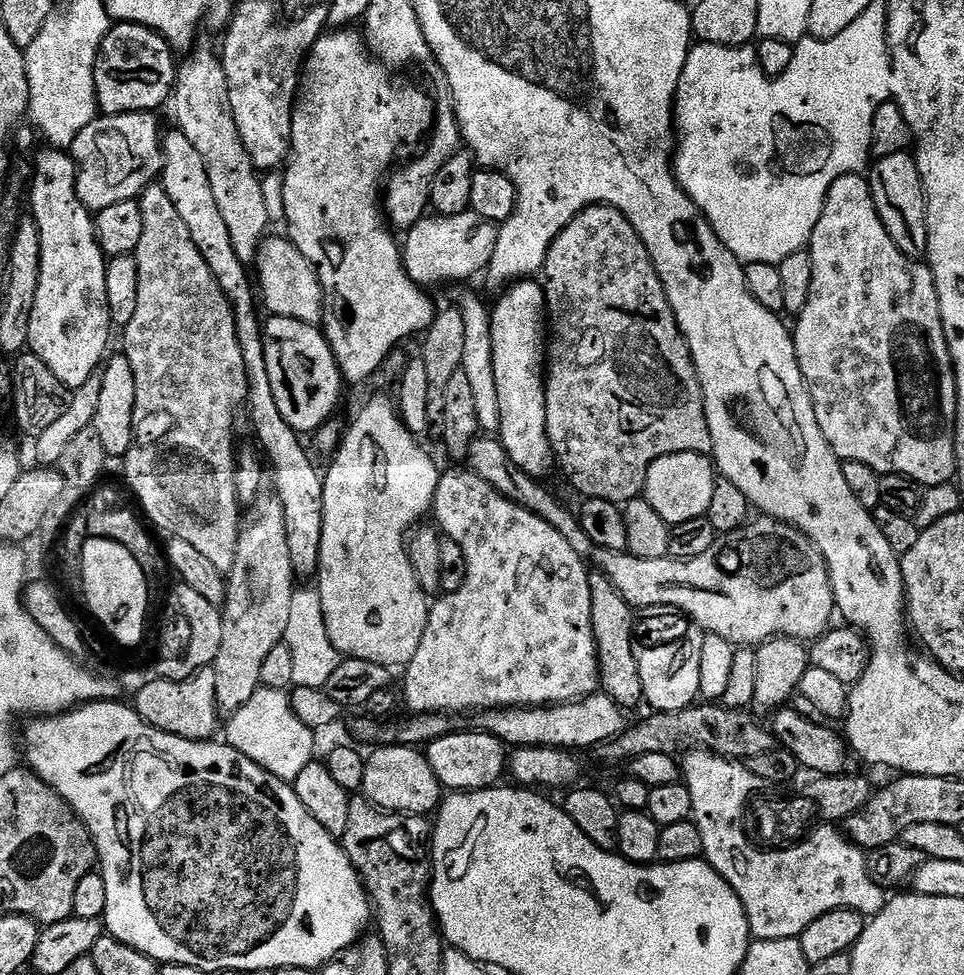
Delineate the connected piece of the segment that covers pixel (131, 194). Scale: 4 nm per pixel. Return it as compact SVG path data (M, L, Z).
M127 112L117 116L97 115L74 138L70 155L76 162L76 193L93 213L118 202L135 200L164 171L162 127L150 112Z

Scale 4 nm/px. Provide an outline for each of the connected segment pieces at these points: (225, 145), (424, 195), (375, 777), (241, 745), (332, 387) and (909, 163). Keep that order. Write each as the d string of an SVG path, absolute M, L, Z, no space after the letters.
M197 47L187 57L189 60L185 64L183 61L179 65L176 74L176 86L174 89L174 104L176 100L175 127L182 134L186 134L186 138L190 138L194 150L198 150L198 154L202 154L210 174L210 190L214 190L214 198L218 201L218 210L222 214L222 219L226 222L227 229L230 230L230 242L234 242L234 250L238 253L240 261L248 266L257 259L260 245L266 239L266 233L268 232L266 230L270 228L270 221L266 214L265 199L262 198L262 186L260 185L262 176L256 167L252 165L250 154L238 134L238 126L232 117L228 79L224 73L221 57L217 53L215 56L208 48L199 48Z
M441 79L439 83L436 92L434 91L436 122L430 133L430 139L427 141L427 144L429 143L428 152L421 151L419 153L421 156L413 164L406 165L405 168L397 167L387 177L386 187L382 192L382 212L387 223L393 229L407 230L415 226L419 220L424 219L432 202L431 190L435 184L436 176L446 166L448 160L454 158L456 152L461 151L462 148L458 114L456 113L454 94L450 90L450 82Z
M397 743L376 746L367 753L364 765L366 778L362 795L376 807L383 808L385 812L402 812L405 816L423 817L439 809L442 803L442 785L434 774L427 755L419 747Z
M261 686L254 698L250 698L246 706L242 706L242 710L227 717L226 728L227 724L227 744L279 780L294 782L298 774L302 774L302 770L313 763L317 733L302 726L298 714L294 714L292 709L291 695L285 690L270 690Z
M269 315L263 321L262 329L264 332L264 349L266 350L266 371L270 373L270 386L274 390L274 402L278 402L278 410L282 410L282 418L293 430L301 434L307 434L307 432L308 434L314 434L322 425L328 423L329 420L337 415L336 407L340 404L340 384L342 385L342 377L336 365L334 354L328 345L328 340L324 337L323 331L317 325L307 324L304 321L297 320L297 318Z
M911 151L881 156L871 165L870 183L874 206L886 226L886 234L902 250L902 254L913 258L924 258L928 254L928 204L924 200L924 183L918 174L916 157Z

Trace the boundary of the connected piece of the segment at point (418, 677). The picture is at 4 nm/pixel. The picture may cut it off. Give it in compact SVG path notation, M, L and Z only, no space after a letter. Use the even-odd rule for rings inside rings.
M470 470L463 471L445 471L441 475L438 490L434 494L431 515L436 516L435 523L439 531L447 539L458 542L458 546L462 546L462 554L466 554L466 582L462 582L462 590L441 595L428 609L428 621L426 630L422 634L422 642L418 642L418 651L406 665L405 672L408 673L404 676L402 700L406 708L408 704L407 711L412 714L426 712L479 714L498 708L538 708L550 704L568 704L571 700L580 699L581 696L594 695L600 688L600 663L590 614L590 582L588 581L590 568L585 557L578 555L574 546L570 546L570 542L566 542L566 538L562 538L562 534L558 534L558 530L550 526L550 522L510 502L505 496L498 494L498 490L490 486L490 482L482 482L482 478L478 478Z

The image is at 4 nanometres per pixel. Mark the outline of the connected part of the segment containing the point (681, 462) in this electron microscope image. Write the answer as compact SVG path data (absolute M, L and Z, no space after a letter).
M693 452L670 454L658 458L650 466L643 495L650 502L650 506L654 506L654 510L662 514L668 525L690 522L690 518L708 515L710 498L714 495L717 479L717 469L708 456L699 456Z

